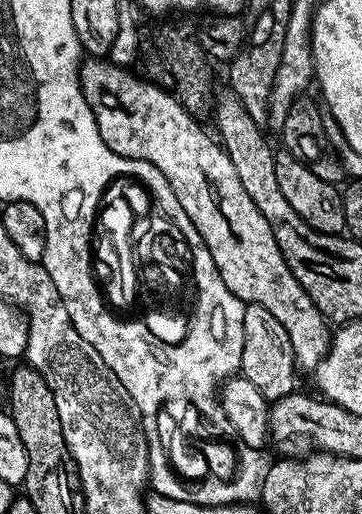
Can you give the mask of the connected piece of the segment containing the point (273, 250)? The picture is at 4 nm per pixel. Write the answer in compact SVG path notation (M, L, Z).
M92 56L86 57L79 69L83 96L93 110L99 136L103 136L107 148L124 158L138 158L155 164L155 168L163 172L183 212L187 212L191 220L192 233L205 245L205 252L211 256L213 269L219 272L223 284L227 284L227 288L240 302L257 302L263 308L267 308L267 312L271 312L271 316L275 316L275 320L279 320L279 324L287 328L287 336L291 336L291 348L298 367L306 372L316 370L325 353L329 351L331 330L327 319L317 311L317 305L313 303L311 296L307 296L299 280L295 280L275 236L271 236L267 220L263 220L263 212L259 212L251 196L247 196L243 183L235 173L235 164L231 164L231 160L221 149L220 141L215 140L210 131L209 135L197 123L200 121L187 113L168 89L165 91L153 82L144 82L139 75L132 74L132 69L116 66L114 62Z

